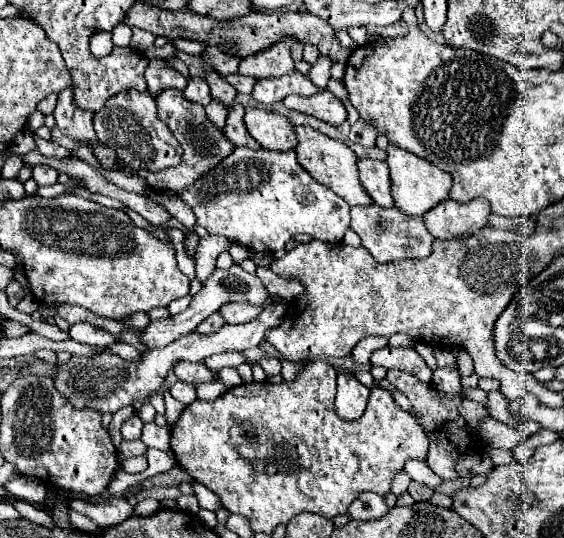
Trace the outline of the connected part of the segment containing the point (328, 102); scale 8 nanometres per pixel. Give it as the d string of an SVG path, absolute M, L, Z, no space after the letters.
M320 90L318 94L304 98L304 96L286 96L284 98L286 108L296 110L296 112L304 112L308 116L314 116L322 122L328 122L332 126L340 126L346 120L346 108L344 104L328 90Z

